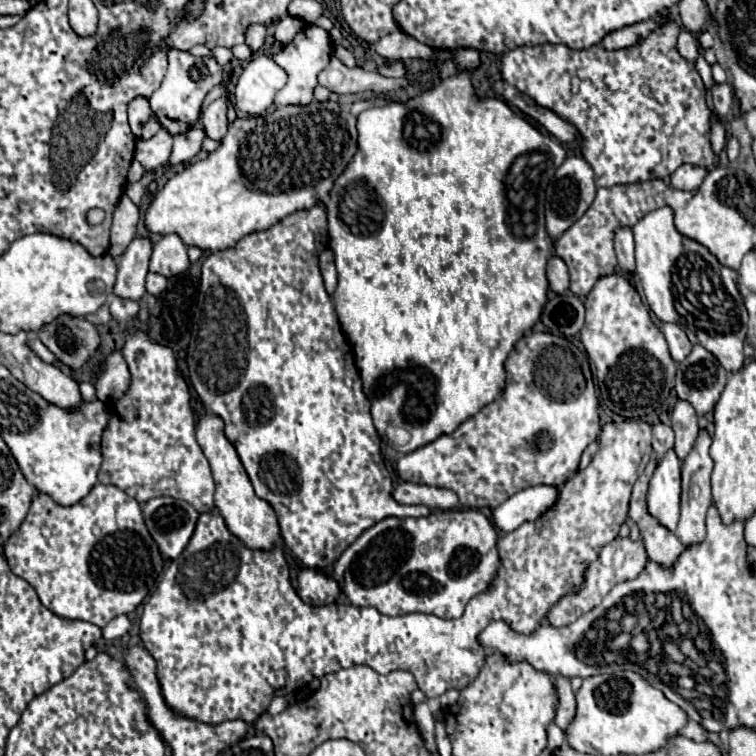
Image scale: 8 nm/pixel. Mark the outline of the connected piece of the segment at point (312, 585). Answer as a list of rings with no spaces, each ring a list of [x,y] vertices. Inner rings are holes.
[[[304,569],[298,575],[298,595],[310,605],[328,605],[336,599],[338,591],[330,587],[330,579],[316,569]]]

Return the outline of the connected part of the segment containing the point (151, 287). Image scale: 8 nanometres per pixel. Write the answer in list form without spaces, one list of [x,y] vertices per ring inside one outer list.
[[[148,273],[148,277],[146,277],[146,291],[150,295],[160,295],[164,291],[164,287],[166,287],[166,277],[162,277],[158,273]]]

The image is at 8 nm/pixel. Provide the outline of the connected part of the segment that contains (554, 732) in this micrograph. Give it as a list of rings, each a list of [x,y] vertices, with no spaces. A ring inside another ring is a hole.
[[[550,723],[548,727],[548,749],[554,751],[564,743],[564,731],[560,727],[556,727],[554,723]]]

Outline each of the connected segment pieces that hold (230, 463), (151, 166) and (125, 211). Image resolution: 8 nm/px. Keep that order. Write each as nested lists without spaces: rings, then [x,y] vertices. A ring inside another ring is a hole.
[[[204,415],[196,427],[196,441],[202,447],[210,463],[212,477],[216,483],[214,503],[220,515],[224,517],[230,533],[234,533],[248,549],[272,549],[280,539],[280,527],[278,527],[276,513],[264,499],[260,499],[254,493],[254,487],[242,467],[242,461],[238,459],[236,449],[224,435],[224,421],[216,415]]]
[[[160,129],[152,139],[138,139],[134,159],[142,163],[146,173],[154,173],[158,169],[170,169],[170,153],[172,153],[172,135],[166,129]]]
[[[122,195],[112,221],[112,235],[110,235],[110,255],[118,257],[124,253],[128,243],[136,235],[136,223],[138,223],[138,207]]]

